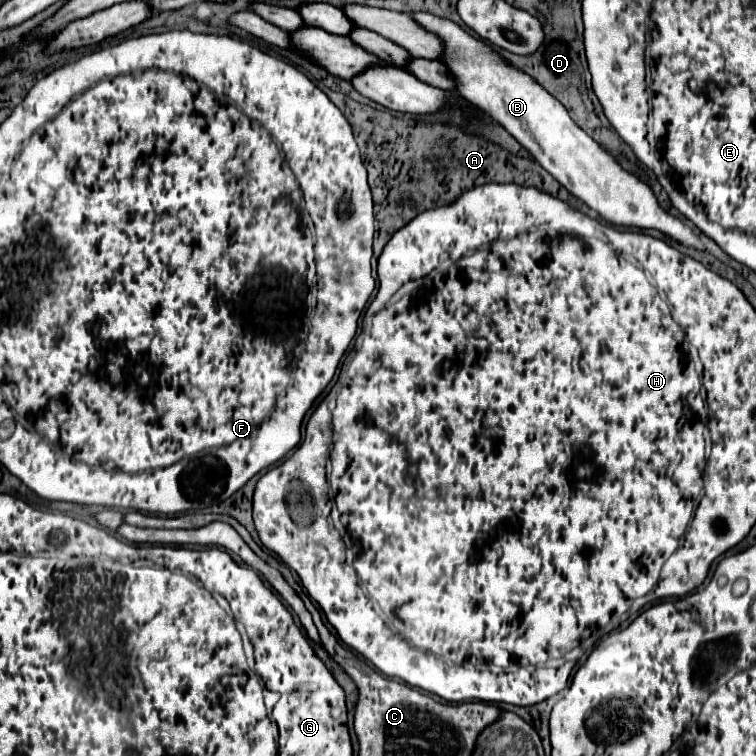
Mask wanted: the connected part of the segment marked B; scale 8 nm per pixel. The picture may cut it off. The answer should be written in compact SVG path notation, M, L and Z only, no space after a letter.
M412 13L412 17L430 33L436 33L444 45L444 63L454 75L458 93L470 103L488 113L498 121L530 155L574 197L586 203L596 211L604 221L620 227L638 227L638 229L658 229L672 241L706 251L700 237L688 227L688 223L666 213L654 191L640 181L636 175L622 169L622 165L602 149L590 135L586 135L568 115L562 103L558 103L544 87L540 87L530 75L516 69L500 53L496 53L484 41L468 35L456 23L440 19L432 13Z

